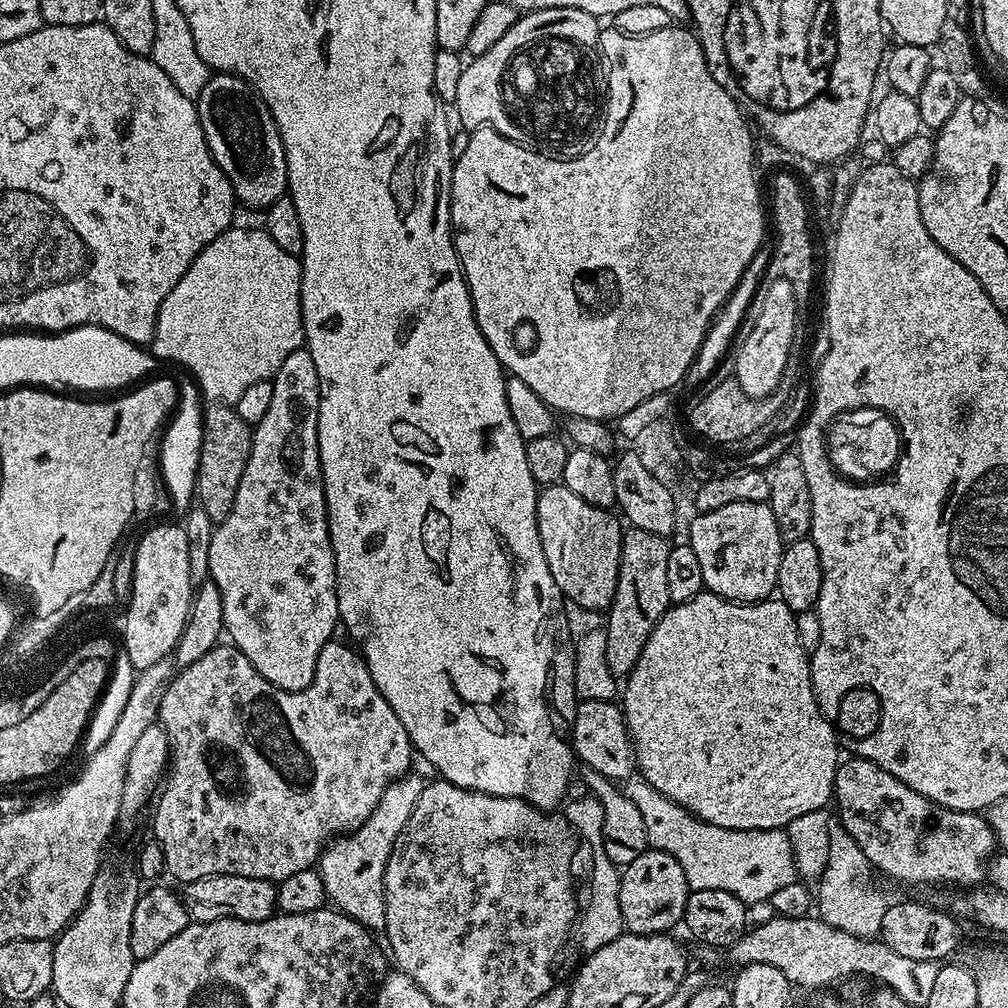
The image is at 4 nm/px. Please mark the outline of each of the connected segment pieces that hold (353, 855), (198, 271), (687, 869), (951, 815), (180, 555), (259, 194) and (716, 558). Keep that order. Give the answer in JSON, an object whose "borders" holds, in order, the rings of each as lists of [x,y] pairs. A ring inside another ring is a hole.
{"borders":[[[[415,774],[396,780],[384,791],[374,814],[366,818],[366,822],[357,832],[333,839],[320,853],[318,871],[324,883],[325,897],[339,911],[354,918],[366,929],[383,930],[386,926],[386,862],[394,850],[394,842],[398,842],[398,834],[402,834],[406,822],[410,822],[410,814],[424,786],[425,781]]],[[[263,227],[227,228],[202,250],[202,254],[198,254],[198,258],[194,258],[194,262],[190,262],[178,286],[166,294],[158,310],[150,351],[157,361],[173,360],[189,368],[191,379],[196,381],[205,401],[235,406],[254,382],[271,380],[278,366],[286,362],[286,357],[304,347],[301,290],[300,256],[286,254]]],[[[639,774],[623,781],[622,791],[642,814],[649,845],[670,854],[670,858],[682,866],[691,891],[726,890],[749,906],[763,900],[771,901],[774,890],[797,883],[795,856],[785,829],[730,830],[708,824],[666,798],[666,794],[654,790]]],[[[859,758],[845,759],[840,767],[836,769],[836,790],[834,793],[834,808],[836,804],[838,817],[841,824],[846,828],[847,833],[854,838],[860,850],[868,859],[869,865],[873,869],[876,868],[880,872],[885,872],[888,876],[893,876],[896,880],[901,880],[904,884],[968,884],[964,886],[976,886],[979,880],[983,881],[986,876],[986,862],[993,859],[994,853],[997,851],[998,845],[996,835],[992,832],[992,827],[988,825],[987,819],[979,812],[959,812],[958,810],[950,810],[944,808],[941,804],[930,802],[930,798],[926,798],[922,794],[918,794],[914,790],[910,790],[910,786],[906,786],[906,782],[898,782],[898,778],[894,778],[894,774],[890,774],[886,770],[882,770],[882,766],[878,766],[869,760]]],[[[179,523],[160,524],[136,544],[136,561],[132,564],[132,597],[124,616],[122,649],[136,670],[154,666],[176,649],[192,608],[194,587],[190,582],[190,549],[186,530]]],[[[229,72],[209,75],[202,94],[194,97],[206,146],[222,174],[230,178],[237,201],[266,210],[288,191],[286,154],[282,138],[266,102],[242,78]]],[[[730,502],[730,506],[721,506],[719,510],[710,510],[709,512],[701,512],[693,515],[692,525],[688,528],[688,536],[686,543],[694,550],[694,555],[698,558],[698,566],[702,566],[702,578],[704,579],[704,587],[709,592],[713,592],[716,596],[720,596],[724,600],[735,600],[737,602],[755,602],[758,600],[769,599],[776,592],[776,579],[778,578],[778,562],[780,555],[783,554],[786,547],[783,540],[778,534],[778,522],[774,522],[774,514],[767,503],[759,504],[758,502]]]]}

